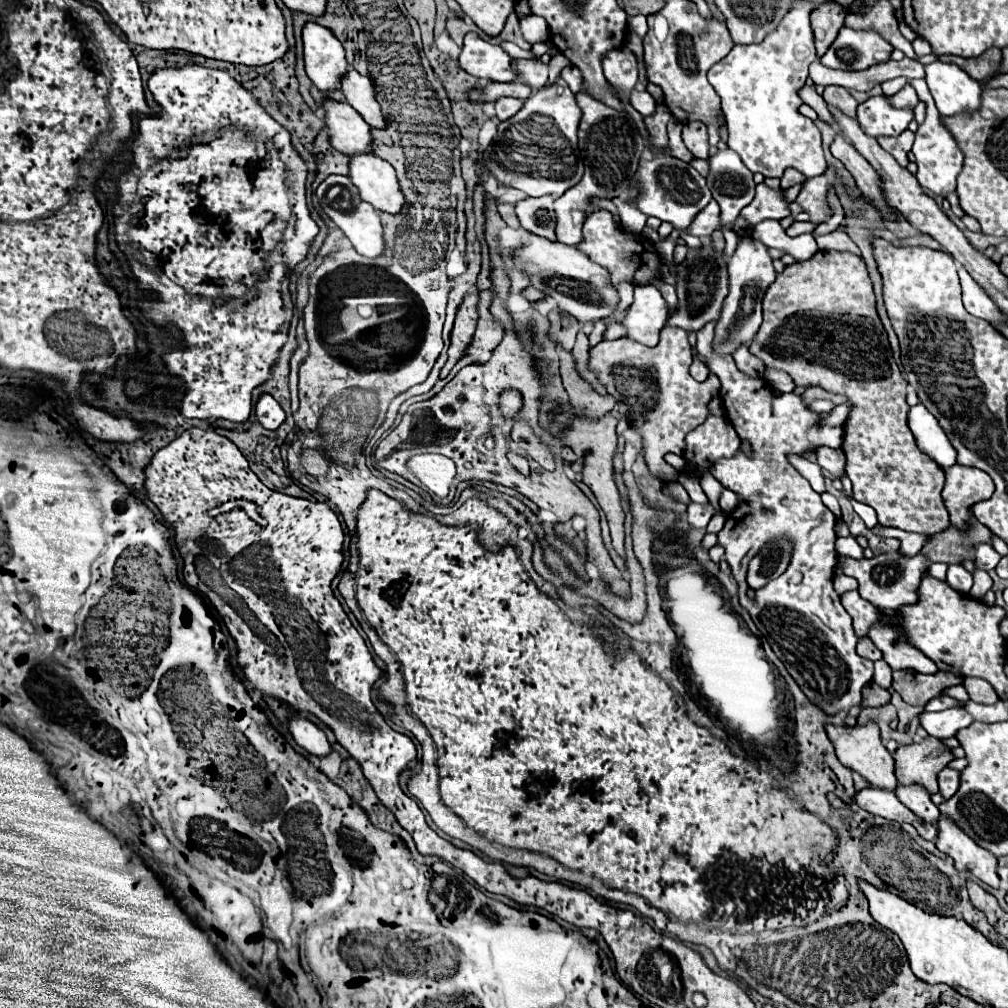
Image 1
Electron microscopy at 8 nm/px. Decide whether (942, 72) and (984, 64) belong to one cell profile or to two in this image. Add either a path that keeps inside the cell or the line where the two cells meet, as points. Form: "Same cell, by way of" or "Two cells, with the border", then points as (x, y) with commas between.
Two cells, with the border (939, 60), (955, 63), (955, 65), (958, 65), (963, 71), (971, 75), (973, 79), (983, 83)

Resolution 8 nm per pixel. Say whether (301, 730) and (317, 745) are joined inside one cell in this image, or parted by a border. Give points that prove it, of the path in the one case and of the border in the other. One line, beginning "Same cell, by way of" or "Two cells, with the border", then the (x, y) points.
Same cell, by way of (308, 737)

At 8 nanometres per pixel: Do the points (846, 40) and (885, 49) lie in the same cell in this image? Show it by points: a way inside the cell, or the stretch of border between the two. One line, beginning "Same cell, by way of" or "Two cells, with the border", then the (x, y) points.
Same cell, by way of (866, 47)

